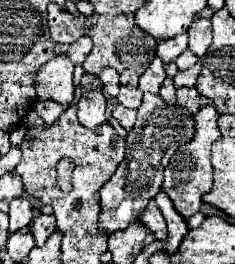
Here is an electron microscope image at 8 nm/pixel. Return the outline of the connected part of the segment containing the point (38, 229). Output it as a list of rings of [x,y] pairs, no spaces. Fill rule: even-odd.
[[[39,214],[35,216],[33,224],[31,224],[31,234],[35,236],[35,246],[43,246],[45,240],[57,230],[55,226],[55,216],[45,216],[45,214]]]

